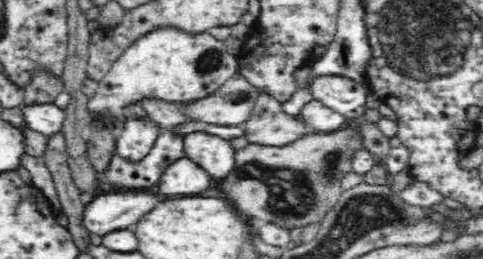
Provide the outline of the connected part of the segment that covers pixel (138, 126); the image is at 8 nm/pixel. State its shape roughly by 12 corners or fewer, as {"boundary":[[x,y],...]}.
{"boundary":[[130,115],[116,134],[116,153],[139,161],[161,132],[153,120]]}

